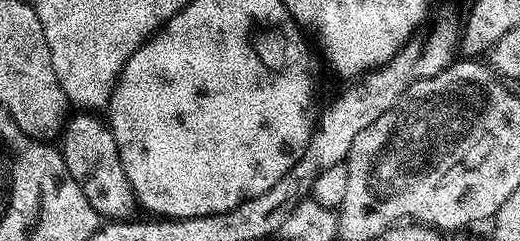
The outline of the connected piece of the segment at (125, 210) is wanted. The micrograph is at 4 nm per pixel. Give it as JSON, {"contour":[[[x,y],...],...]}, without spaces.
{"contour":[[[77,113],[66,122],[59,143],[61,156],[65,158],[71,177],[75,177],[79,189],[83,189],[83,197],[91,201],[91,209],[95,209],[102,220],[132,220],[133,210],[138,210],[139,204],[127,181],[127,173],[123,173],[123,161],[119,161],[113,131],[104,118],[96,119],[93,115],[96,114]]]}

